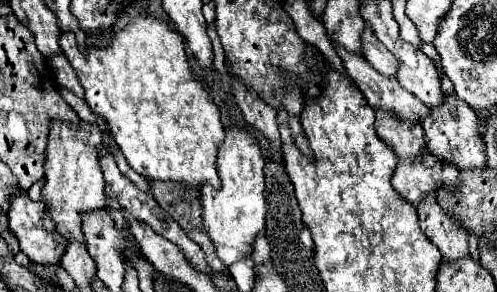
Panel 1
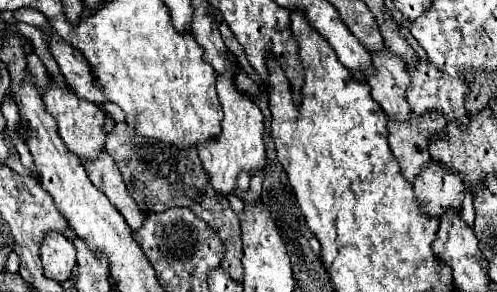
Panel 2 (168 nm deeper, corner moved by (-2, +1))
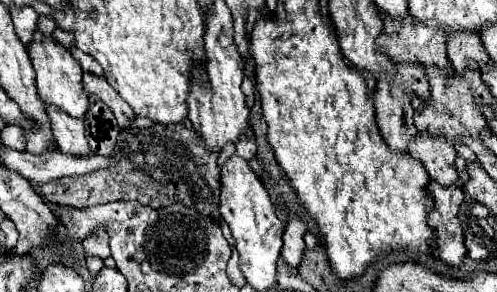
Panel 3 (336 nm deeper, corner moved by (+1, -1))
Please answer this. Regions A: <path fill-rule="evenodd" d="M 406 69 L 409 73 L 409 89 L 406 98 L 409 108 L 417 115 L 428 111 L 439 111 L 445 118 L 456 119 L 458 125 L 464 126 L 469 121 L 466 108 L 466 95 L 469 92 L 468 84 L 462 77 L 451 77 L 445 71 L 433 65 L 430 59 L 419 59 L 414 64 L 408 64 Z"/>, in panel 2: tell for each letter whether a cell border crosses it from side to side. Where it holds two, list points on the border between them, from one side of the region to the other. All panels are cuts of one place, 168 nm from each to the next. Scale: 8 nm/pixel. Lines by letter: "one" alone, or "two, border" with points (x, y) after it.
A: one

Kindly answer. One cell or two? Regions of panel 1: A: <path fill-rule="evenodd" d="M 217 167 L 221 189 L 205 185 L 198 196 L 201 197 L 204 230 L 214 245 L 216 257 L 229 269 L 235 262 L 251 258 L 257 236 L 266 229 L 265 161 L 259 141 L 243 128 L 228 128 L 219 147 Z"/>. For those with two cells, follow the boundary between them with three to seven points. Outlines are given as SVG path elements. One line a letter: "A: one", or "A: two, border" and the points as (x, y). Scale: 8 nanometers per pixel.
A: one

